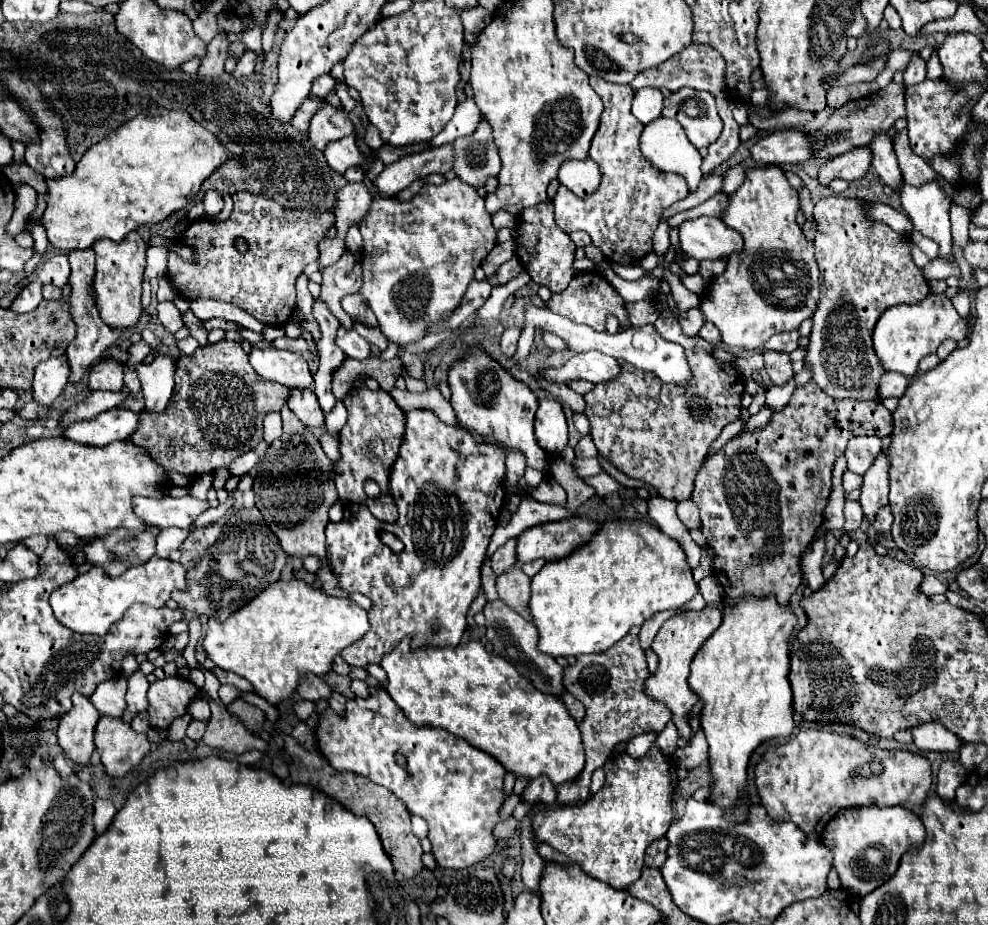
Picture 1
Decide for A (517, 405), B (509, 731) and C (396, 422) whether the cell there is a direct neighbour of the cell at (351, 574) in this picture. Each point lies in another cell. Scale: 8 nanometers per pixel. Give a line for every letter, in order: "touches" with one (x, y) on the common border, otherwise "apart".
A: touches (476, 436)
B: touches (433, 646)
C: touches (389, 484)

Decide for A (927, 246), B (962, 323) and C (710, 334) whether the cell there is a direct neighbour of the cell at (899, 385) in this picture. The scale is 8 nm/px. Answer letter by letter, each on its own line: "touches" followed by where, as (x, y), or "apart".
A: apart
B: touches (900, 373)
C: apart

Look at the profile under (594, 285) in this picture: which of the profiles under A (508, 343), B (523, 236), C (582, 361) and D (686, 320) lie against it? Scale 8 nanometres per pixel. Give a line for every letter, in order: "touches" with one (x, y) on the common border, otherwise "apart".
A: apart
B: touches (566, 286)
C: apart
D: apart

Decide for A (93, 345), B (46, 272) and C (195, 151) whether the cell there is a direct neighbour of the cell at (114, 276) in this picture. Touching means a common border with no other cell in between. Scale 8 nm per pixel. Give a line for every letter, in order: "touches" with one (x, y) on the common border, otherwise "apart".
A: touches (95, 296)
B: apart
C: touches (113, 239)

